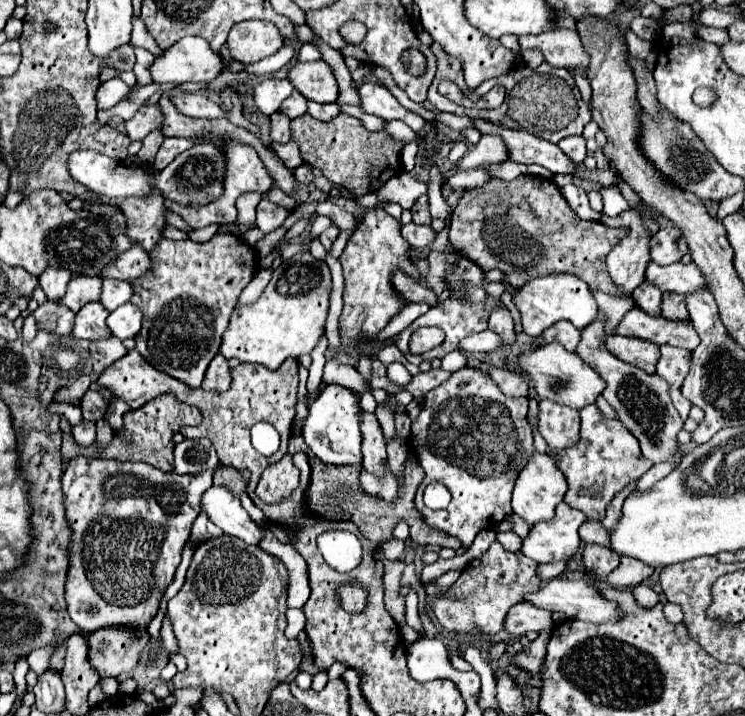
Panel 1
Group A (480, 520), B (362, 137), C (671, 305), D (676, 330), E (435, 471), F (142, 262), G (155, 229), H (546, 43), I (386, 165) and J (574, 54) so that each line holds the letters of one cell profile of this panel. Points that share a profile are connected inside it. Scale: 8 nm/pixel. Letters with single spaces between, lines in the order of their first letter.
A E
B I
C
D
F
G
H J

